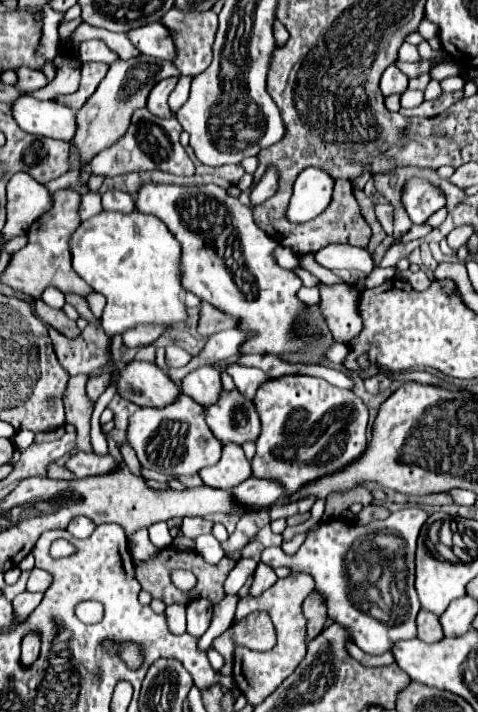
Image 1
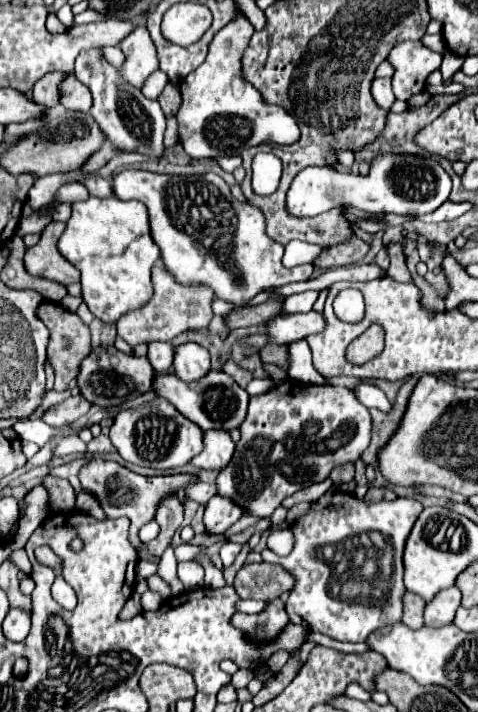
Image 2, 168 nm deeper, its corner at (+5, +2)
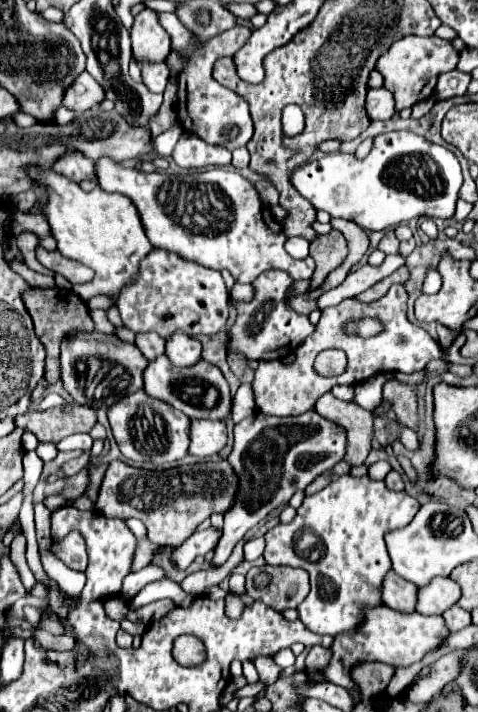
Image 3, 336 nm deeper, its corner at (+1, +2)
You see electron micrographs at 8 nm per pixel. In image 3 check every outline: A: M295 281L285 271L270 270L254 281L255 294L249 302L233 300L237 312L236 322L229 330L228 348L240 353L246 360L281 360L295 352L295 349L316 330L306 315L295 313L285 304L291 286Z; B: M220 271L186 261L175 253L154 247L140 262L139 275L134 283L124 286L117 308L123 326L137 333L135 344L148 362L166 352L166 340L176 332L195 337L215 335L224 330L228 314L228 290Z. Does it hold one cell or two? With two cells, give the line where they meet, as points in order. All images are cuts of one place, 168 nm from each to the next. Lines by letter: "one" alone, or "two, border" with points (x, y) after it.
A: one
B: two, border (137, 333), (153, 331), (157, 332), (165, 340)

